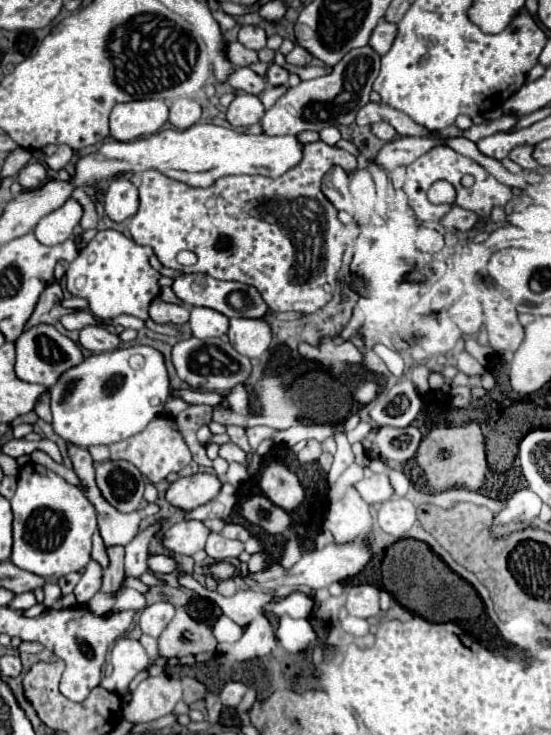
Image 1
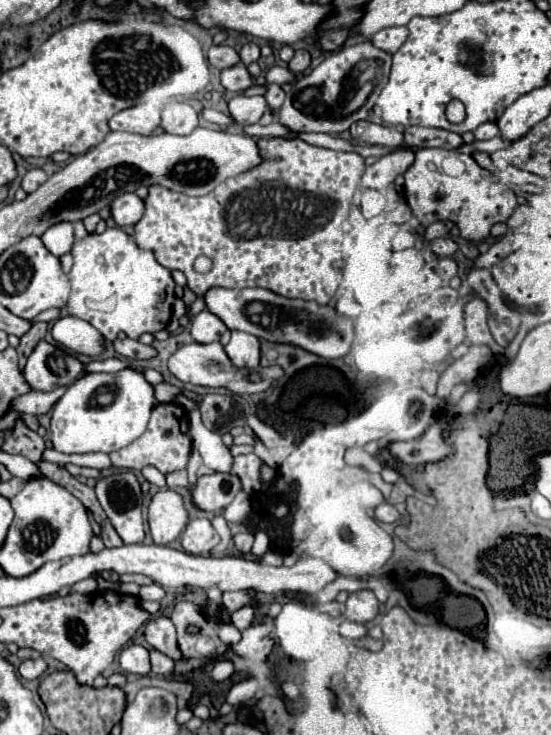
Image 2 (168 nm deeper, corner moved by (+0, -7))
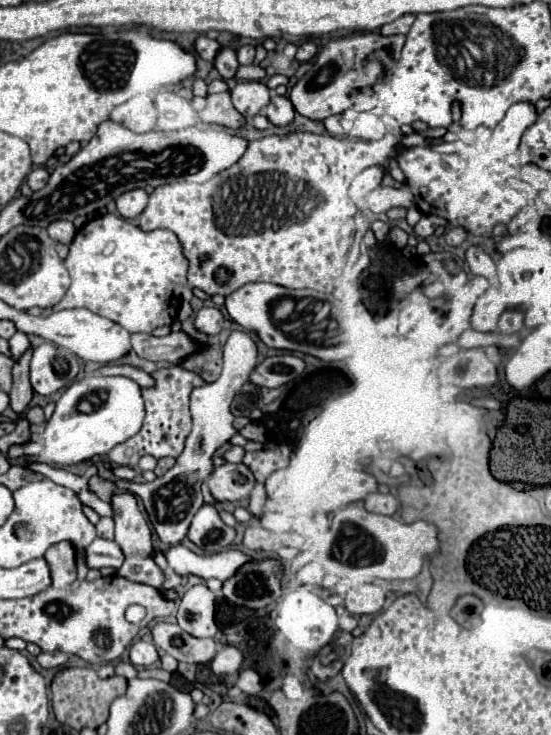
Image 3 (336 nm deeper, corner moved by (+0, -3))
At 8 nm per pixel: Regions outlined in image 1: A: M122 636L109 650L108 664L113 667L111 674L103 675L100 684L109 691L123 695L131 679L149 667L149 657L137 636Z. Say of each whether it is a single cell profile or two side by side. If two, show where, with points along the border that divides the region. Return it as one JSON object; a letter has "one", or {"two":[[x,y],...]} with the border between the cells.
{"A":"one"}

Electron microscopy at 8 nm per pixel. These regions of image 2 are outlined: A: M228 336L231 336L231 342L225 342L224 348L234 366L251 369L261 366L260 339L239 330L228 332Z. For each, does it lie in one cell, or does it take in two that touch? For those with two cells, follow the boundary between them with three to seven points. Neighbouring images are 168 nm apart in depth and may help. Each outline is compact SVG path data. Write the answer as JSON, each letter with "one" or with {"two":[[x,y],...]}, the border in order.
{"A":"one"}

